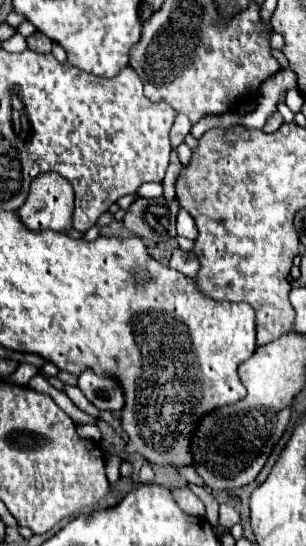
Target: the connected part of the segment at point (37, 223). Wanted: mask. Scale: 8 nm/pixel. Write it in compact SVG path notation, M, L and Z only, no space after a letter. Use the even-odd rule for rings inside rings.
M41 173L33 179L23 207L17 211L27 229L67 231L73 215L73 187L57 173Z

